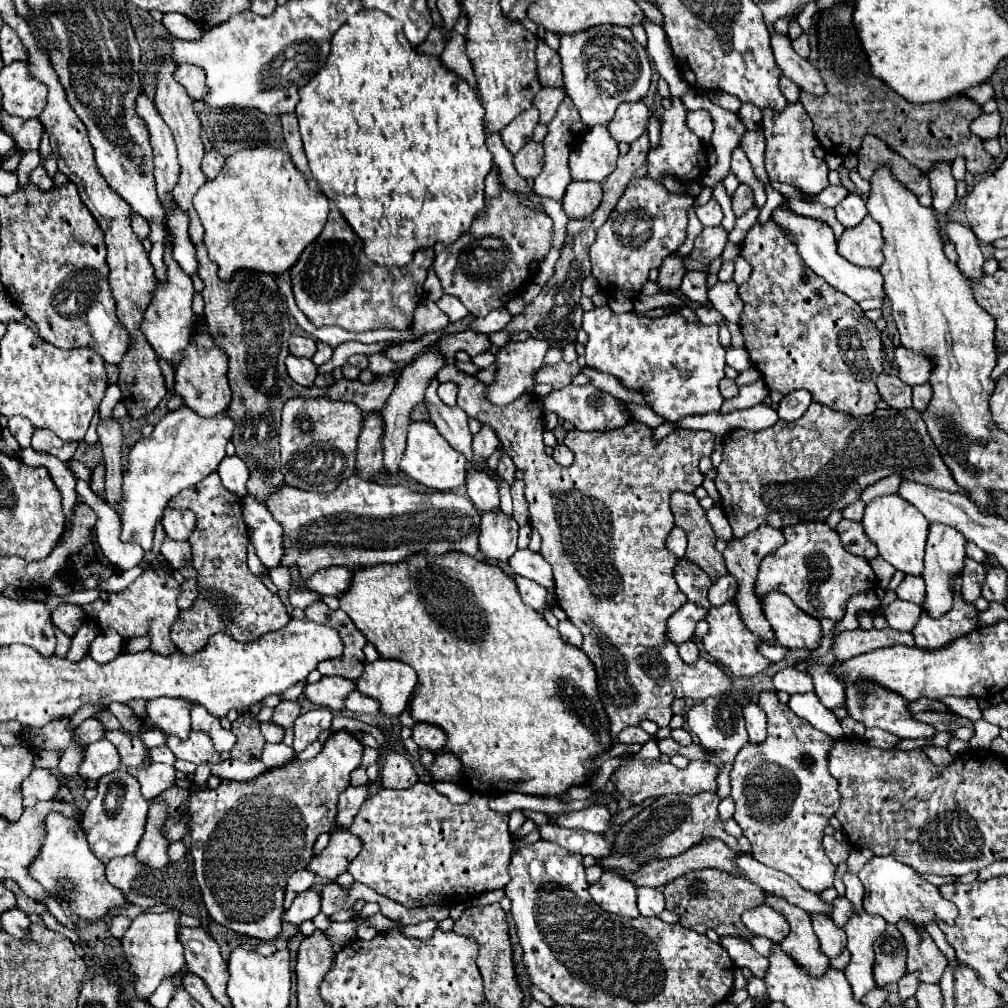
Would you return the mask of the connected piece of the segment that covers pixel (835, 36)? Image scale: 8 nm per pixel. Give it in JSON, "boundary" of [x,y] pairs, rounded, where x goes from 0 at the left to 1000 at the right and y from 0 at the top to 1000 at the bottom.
{"boundary":[[[827,2],[813,12],[813,18],[808,24],[812,36],[810,67],[819,83],[819,93],[808,95],[806,91],[794,89],[794,101],[808,121],[813,145],[821,153],[843,155],[851,151],[857,133],[867,133],[917,173],[921,173],[929,161],[946,161],[946,157],[958,159],[958,171],[966,175],[978,173],[986,157],[976,149],[974,139],[960,127],[966,115],[974,113],[974,105],[956,93],[948,93],[935,101],[905,103],[885,91],[879,81],[865,73],[845,14],[847,2]]]}

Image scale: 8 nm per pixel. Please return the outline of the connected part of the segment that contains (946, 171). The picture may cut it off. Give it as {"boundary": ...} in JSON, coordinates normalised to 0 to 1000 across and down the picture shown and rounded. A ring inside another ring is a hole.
{"boundary":[[[942,163],[940,167],[929,167],[929,171],[925,171],[923,183],[925,183],[925,194],[927,194],[927,208],[935,214],[938,214],[948,198],[948,181],[944,179],[942,173]]]}

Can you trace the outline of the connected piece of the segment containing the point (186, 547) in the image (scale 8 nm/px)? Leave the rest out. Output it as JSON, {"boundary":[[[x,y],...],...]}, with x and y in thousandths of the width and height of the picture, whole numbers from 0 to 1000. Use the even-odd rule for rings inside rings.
{"boundary":[[[163,536],[159,548],[169,558],[171,565],[179,565],[185,562],[190,562],[190,544],[187,538],[175,538],[175,536]]]}

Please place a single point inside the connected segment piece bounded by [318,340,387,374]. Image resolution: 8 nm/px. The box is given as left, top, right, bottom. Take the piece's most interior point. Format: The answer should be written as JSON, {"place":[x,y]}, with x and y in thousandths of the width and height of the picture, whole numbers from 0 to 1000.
{"place":[337,351]}

